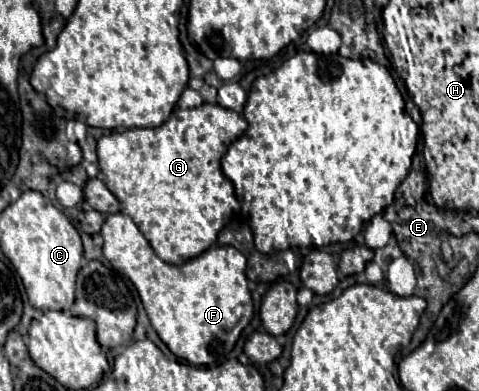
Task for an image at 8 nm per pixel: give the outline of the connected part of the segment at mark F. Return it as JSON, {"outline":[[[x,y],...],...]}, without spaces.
{"outline":[[[114,213],[106,219],[102,225],[102,237],[104,237],[104,257],[110,261],[112,268],[127,277],[138,289],[138,295],[142,299],[142,305],[150,317],[152,327],[160,335],[160,339],[168,345],[168,349],[178,357],[184,359],[192,365],[218,365],[222,359],[228,357],[228,353],[234,349],[240,333],[244,327],[250,323],[254,305],[248,289],[248,279],[246,279],[246,257],[234,249],[234,247],[214,247],[208,249],[206,253],[186,261],[184,265],[170,265],[164,263],[146,237],[140,233],[136,223],[126,217],[124,213]]]}

